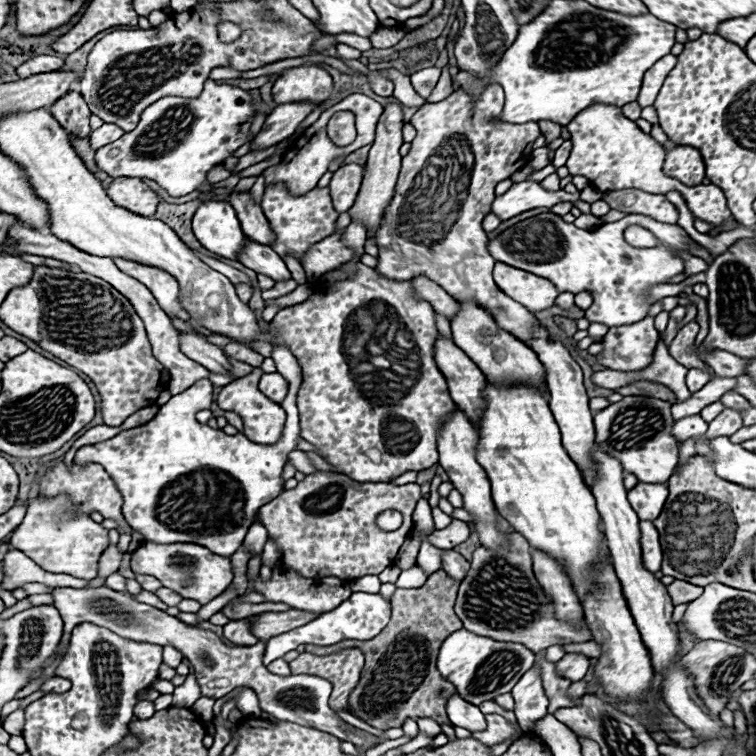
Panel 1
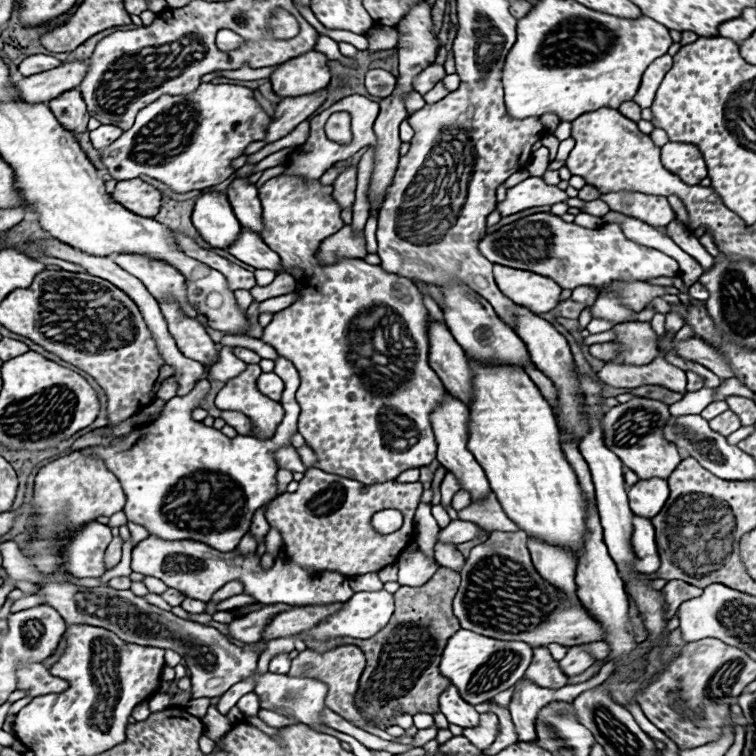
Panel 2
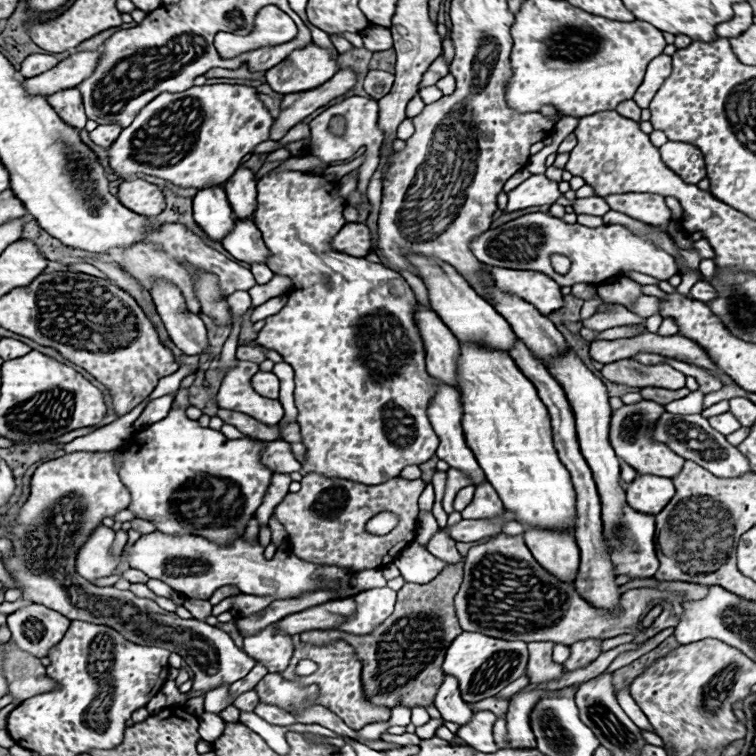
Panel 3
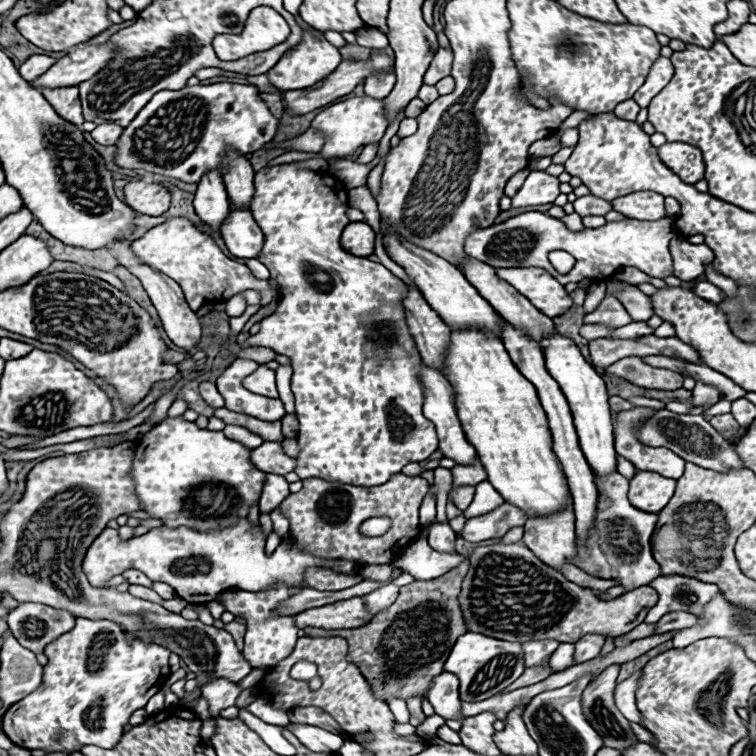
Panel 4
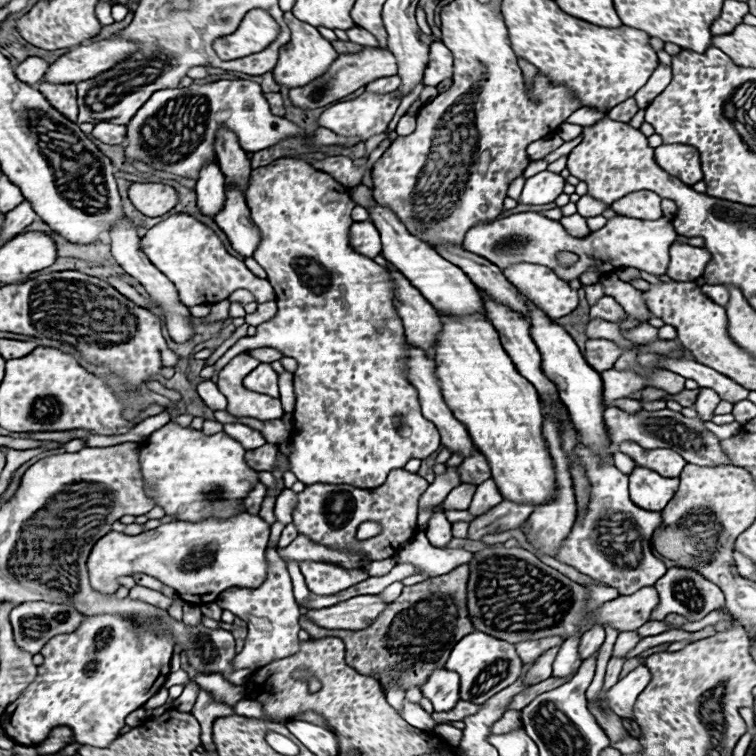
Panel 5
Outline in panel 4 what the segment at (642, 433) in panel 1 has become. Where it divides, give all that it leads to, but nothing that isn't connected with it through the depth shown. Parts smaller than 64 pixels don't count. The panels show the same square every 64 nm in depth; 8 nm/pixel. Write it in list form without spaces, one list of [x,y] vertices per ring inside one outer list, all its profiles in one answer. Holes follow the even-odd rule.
[[[634,406],[616,414],[614,424],[614,446],[620,456],[630,460],[636,470],[656,472],[666,478],[678,478],[684,472],[684,460],[668,448],[650,448],[636,438],[636,426],[646,418],[654,416],[654,408]]]

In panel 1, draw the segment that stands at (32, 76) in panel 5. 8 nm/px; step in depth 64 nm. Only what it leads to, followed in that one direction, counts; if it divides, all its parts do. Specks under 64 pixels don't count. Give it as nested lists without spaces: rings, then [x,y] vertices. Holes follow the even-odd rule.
[[[36,56],[28,62],[24,62],[22,66],[16,68],[16,74],[20,78],[28,78],[28,76],[34,76],[34,74],[42,74],[42,72],[54,72],[54,70],[60,70],[64,66],[64,60],[58,58],[58,56]]]

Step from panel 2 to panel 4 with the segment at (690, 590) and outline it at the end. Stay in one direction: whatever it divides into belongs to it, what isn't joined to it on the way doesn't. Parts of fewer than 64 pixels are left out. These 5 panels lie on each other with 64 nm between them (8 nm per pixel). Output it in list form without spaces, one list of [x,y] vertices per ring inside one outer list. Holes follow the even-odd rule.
[[[498,540],[490,546],[478,546],[468,560],[470,568],[458,596],[466,630],[508,642],[558,640],[574,644],[586,634],[616,638],[641,624],[658,600],[654,588],[640,586],[602,602],[588,588],[568,582],[558,570],[542,564],[522,542],[504,544]],[[673,611],[663,616],[663,619],[661,619],[661,625],[655,630],[655,634],[687,628],[696,624],[696,622],[696,616],[689,612]]]

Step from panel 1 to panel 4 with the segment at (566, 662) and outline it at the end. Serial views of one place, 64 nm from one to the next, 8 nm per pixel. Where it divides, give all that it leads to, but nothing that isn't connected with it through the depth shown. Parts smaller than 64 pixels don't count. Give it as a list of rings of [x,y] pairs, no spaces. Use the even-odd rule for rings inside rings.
[[[584,636],[574,646],[576,646],[574,664],[582,664],[582,662],[588,662],[600,654],[600,650],[604,646],[604,636]]]

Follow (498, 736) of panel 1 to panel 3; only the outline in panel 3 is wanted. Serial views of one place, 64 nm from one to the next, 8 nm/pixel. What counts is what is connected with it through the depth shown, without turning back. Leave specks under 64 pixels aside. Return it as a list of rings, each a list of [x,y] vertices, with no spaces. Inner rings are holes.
[[[476,712],[474,720],[458,730],[458,736],[478,752],[496,752],[492,738],[492,712]]]

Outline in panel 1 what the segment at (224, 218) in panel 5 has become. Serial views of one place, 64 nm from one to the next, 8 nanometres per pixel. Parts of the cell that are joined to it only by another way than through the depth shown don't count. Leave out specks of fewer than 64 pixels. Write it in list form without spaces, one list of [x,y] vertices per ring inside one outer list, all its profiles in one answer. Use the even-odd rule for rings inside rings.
[[[246,238],[246,248],[242,250],[240,262],[246,268],[252,268],[258,274],[270,276],[274,282],[284,282],[284,280],[292,278],[286,264],[284,264],[284,260],[270,246],[254,244],[248,238]]]

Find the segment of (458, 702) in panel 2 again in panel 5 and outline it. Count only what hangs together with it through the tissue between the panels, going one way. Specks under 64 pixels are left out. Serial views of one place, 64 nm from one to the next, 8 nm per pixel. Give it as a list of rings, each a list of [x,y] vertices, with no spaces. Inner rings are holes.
[[[442,668],[438,672],[432,672],[428,682],[422,686],[422,694],[434,704],[436,712],[450,712],[460,700],[458,688],[460,688],[458,674]]]

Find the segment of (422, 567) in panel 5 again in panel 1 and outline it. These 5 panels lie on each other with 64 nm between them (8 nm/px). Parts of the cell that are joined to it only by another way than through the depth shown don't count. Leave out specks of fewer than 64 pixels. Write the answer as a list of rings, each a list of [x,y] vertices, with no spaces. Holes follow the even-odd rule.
[[[414,566],[410,570],[402,570],[398,582],[396,582],[396,588],[420,588],[424,582],[426,582],[426,574],[420,566]]]

